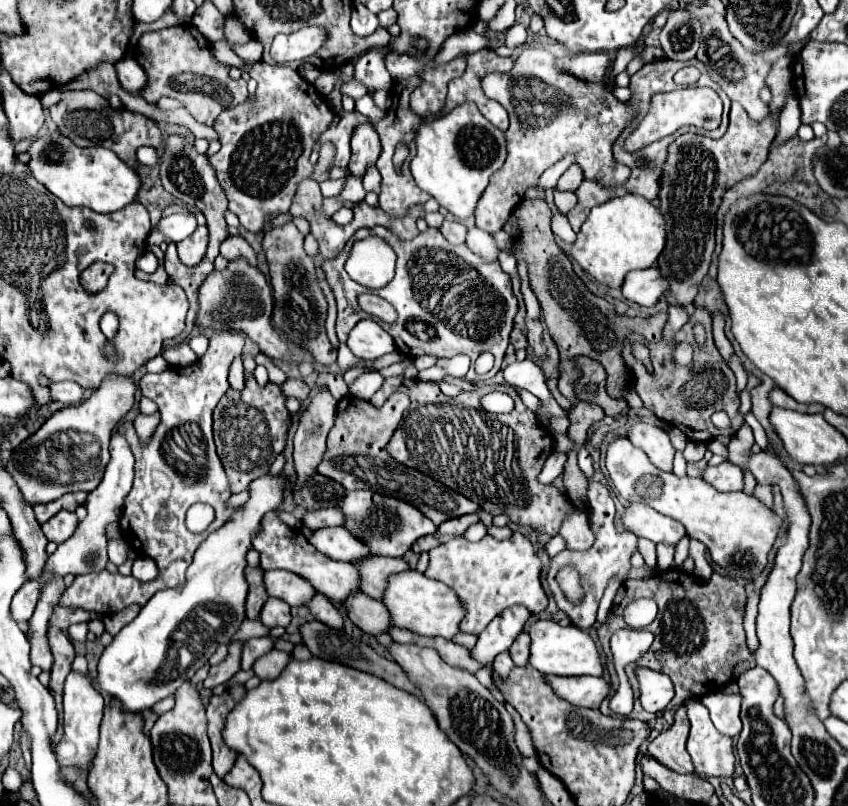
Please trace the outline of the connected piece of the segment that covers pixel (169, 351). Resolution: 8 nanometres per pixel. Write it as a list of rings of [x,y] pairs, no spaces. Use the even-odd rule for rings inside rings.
[[[186,342],[172,346],[172,348],[164,348],[162,356],[170,366],[190,366],[198,360],[198,356],[190,350],[190,346]]]

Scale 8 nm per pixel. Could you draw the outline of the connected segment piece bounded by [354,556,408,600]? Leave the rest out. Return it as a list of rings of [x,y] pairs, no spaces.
[[[370,556],[370,558],[358,560],[354,566],[360,572],[360,590],[376,600],[384,596],[386,578],[390,574],[408,570],[408,564],[404,562],[404,558],[382,558],[382,556]]]

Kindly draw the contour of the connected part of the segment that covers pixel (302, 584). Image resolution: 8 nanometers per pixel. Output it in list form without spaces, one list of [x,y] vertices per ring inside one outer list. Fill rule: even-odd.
[[[286,570],[264,572],[264,584],[268,596],[280,598],[290,606],[302,606],[306,604],[306,600],[310,600],[310,596],[316,594],[308,580],[302,580],[300,576],[294,576],[292,572]]]

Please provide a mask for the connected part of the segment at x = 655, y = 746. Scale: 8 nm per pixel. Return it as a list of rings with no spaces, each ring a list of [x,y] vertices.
[[[680,706],[674,714],[674,724],[650,742],[648,754],[654,760],[658,760],[662,766],[666,766],[674,772],[690,774],[694,768],[692,768],[690,754],[686,750],[688,732],[690,732],[690,724],[688,724],[688,716],[686,716],[686,706]]]

